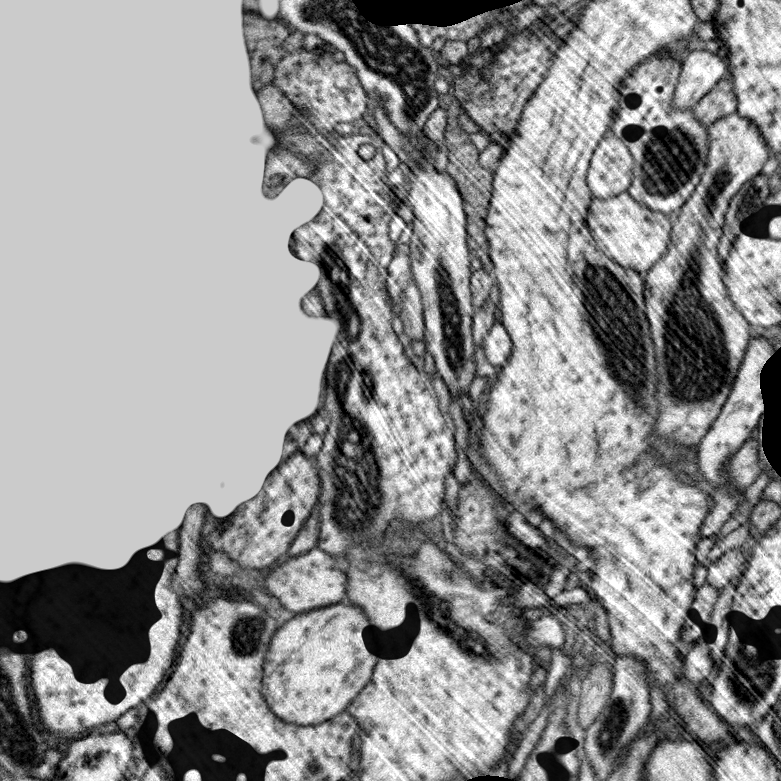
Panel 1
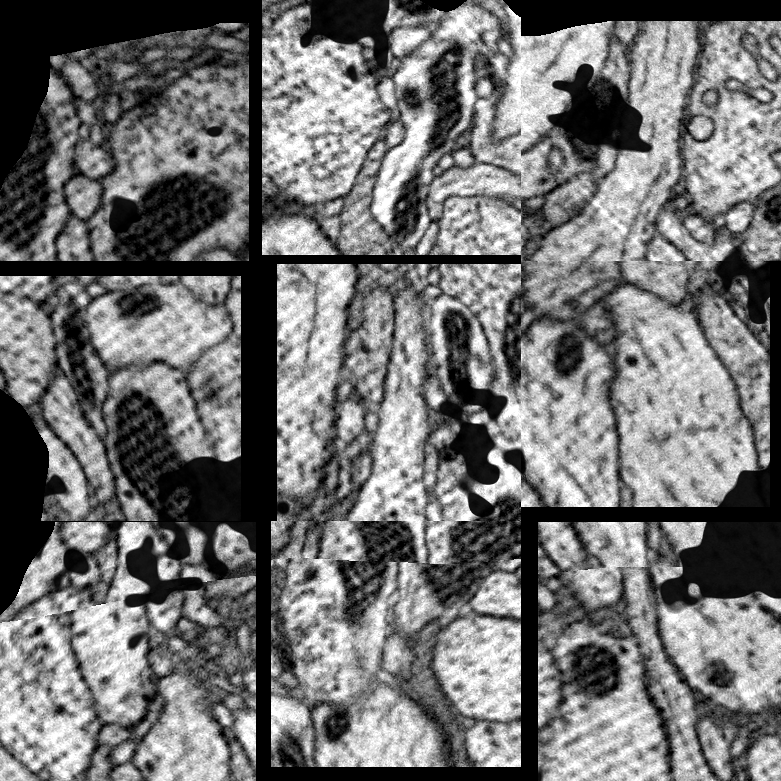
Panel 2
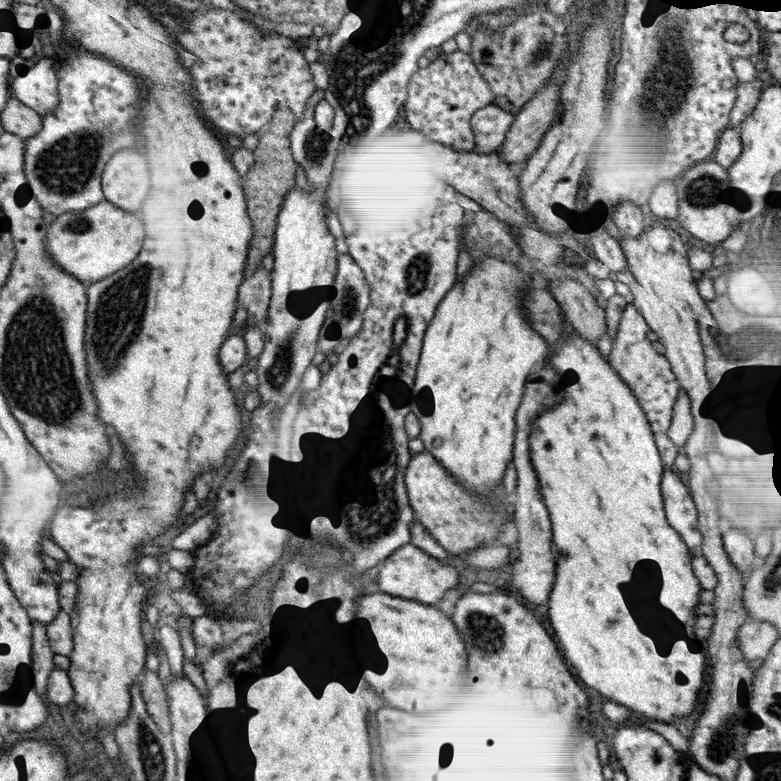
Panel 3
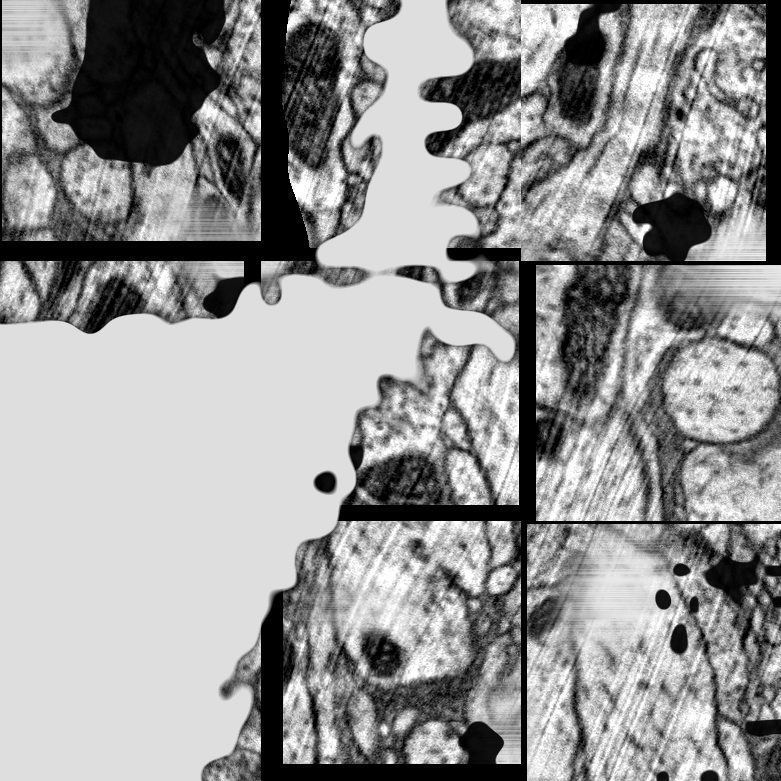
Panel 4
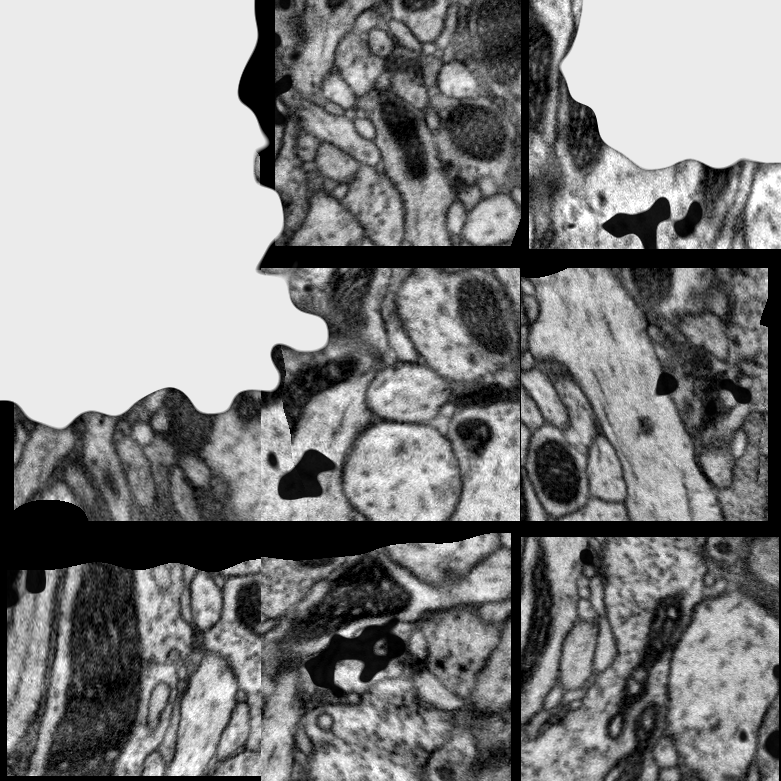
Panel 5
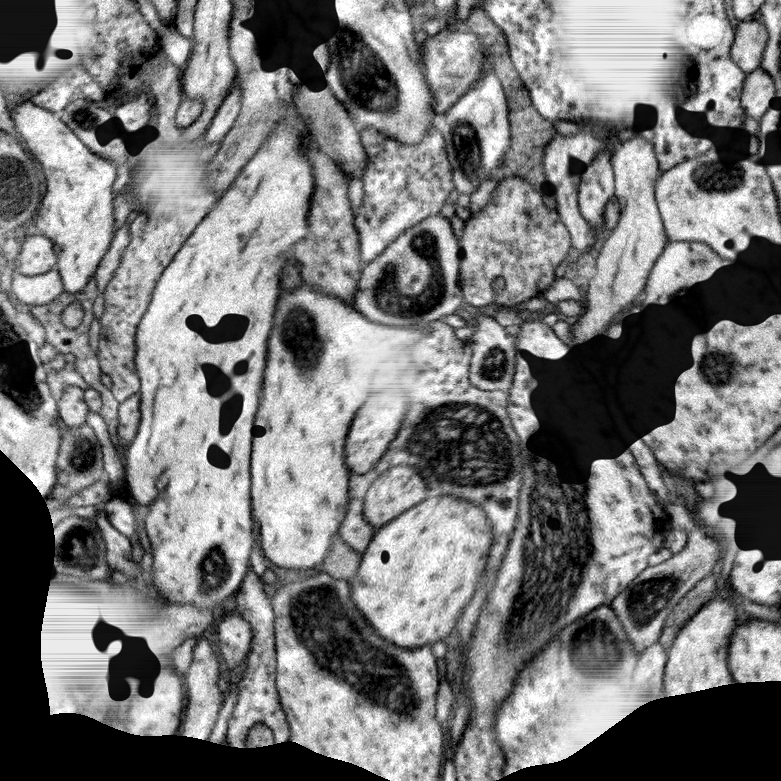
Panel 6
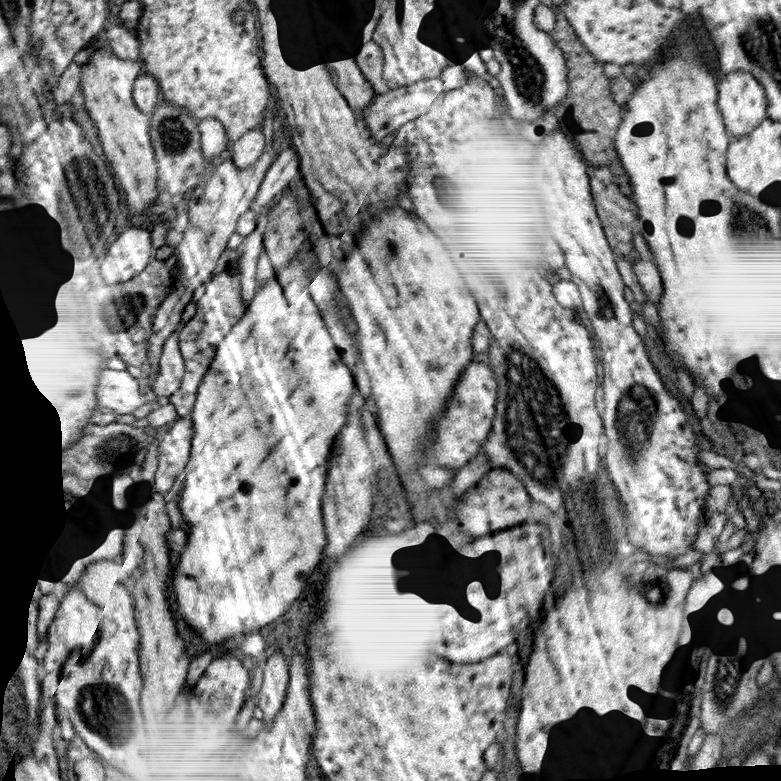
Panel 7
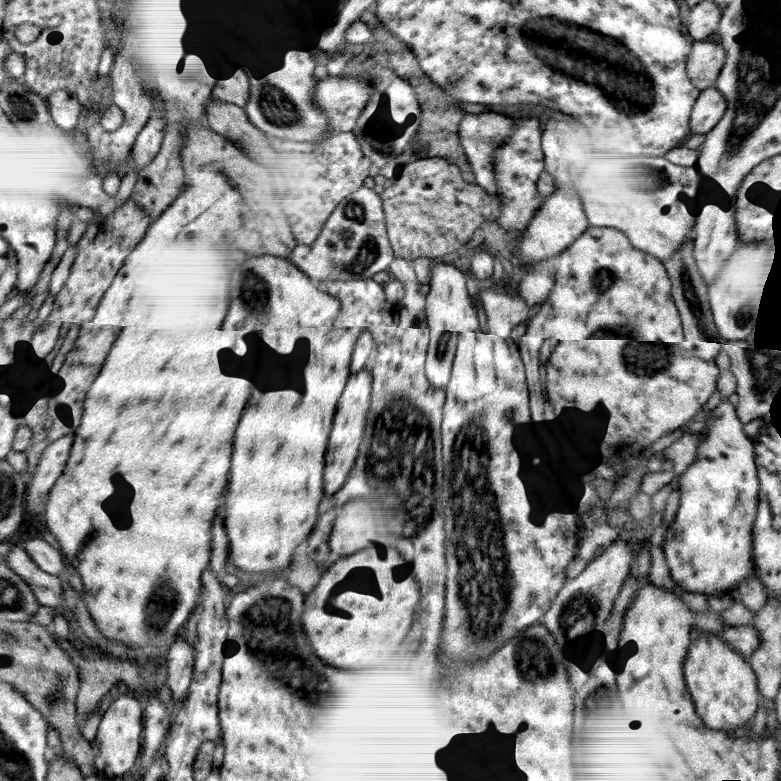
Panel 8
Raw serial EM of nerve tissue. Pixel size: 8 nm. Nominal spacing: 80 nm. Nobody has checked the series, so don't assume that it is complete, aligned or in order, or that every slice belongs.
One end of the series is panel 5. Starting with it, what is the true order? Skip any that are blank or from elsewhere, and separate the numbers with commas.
5, 1, 3, 7, 2, 4, 8, 6

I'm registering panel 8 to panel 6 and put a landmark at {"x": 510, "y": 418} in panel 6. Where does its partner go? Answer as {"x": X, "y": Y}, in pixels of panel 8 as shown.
{"x": 444, "y": 433}

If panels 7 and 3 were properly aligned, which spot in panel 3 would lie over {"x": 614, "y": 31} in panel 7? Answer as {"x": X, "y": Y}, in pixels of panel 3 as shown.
{"x": 240, "y": 114}

